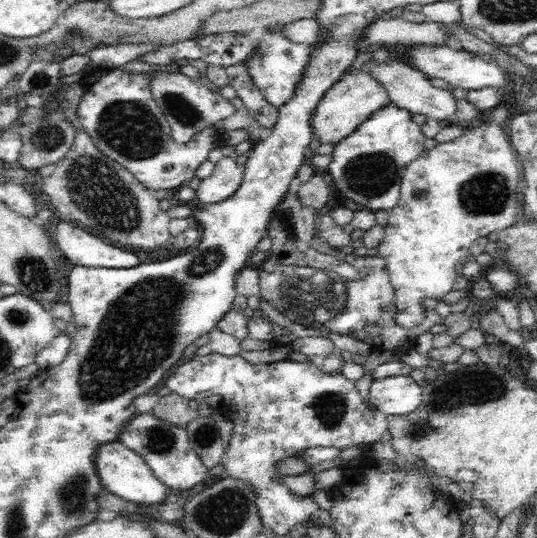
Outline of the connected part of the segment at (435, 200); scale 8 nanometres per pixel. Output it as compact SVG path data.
M498 104L496 108L492 108L486 112L481 113L480 124L475 124L473 127L466 128L463 136L454 138L451 143L437 144L432 150L425 150L416 158L407 168L401 180L401 190L399 202L389 210L388 222L385 224L385 237L384 240L377 246L378 255L384 258L386 267L389 273L390 282L394 287L394 298L396 302L393 303L393 316L396 325L400 325L406 329L412 329L417 324L422 324L425 319L425 305L430 299L440 300L446 296L448 292L453 289L454 279L456 279L456 264L465 262L470 256L470 245L482 236L488 236L492 232L504 230L512 226L521 217L521 208L518 207L518 184L520 184L520 172L518 172L518 165L520 161L517 158L516 152L512 149L511 140L508 136L508 119L512 116L514 110L506 104Z

